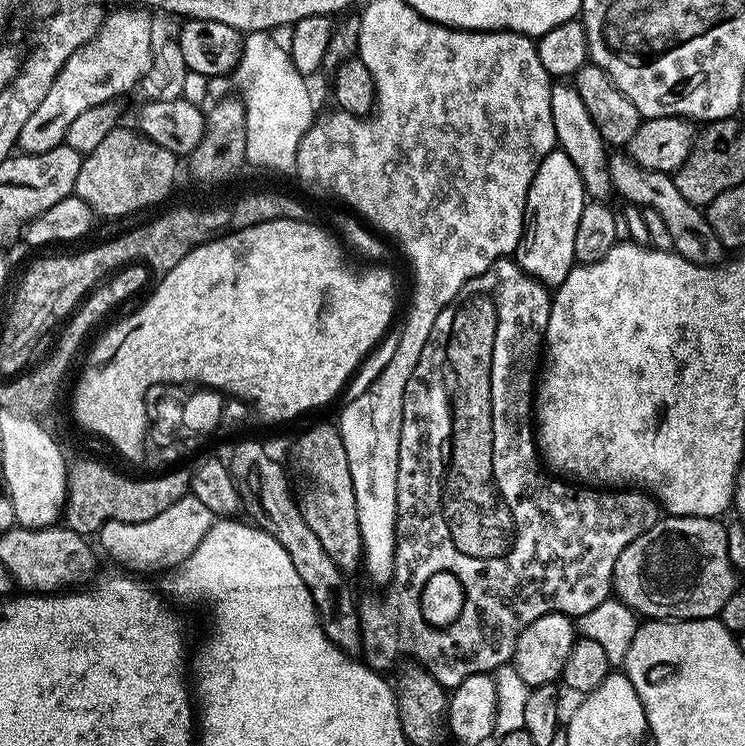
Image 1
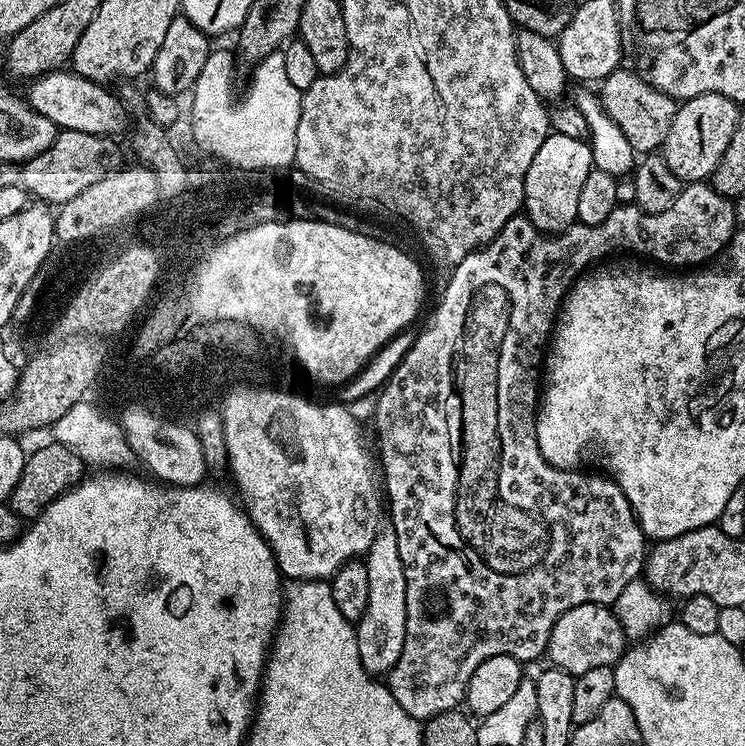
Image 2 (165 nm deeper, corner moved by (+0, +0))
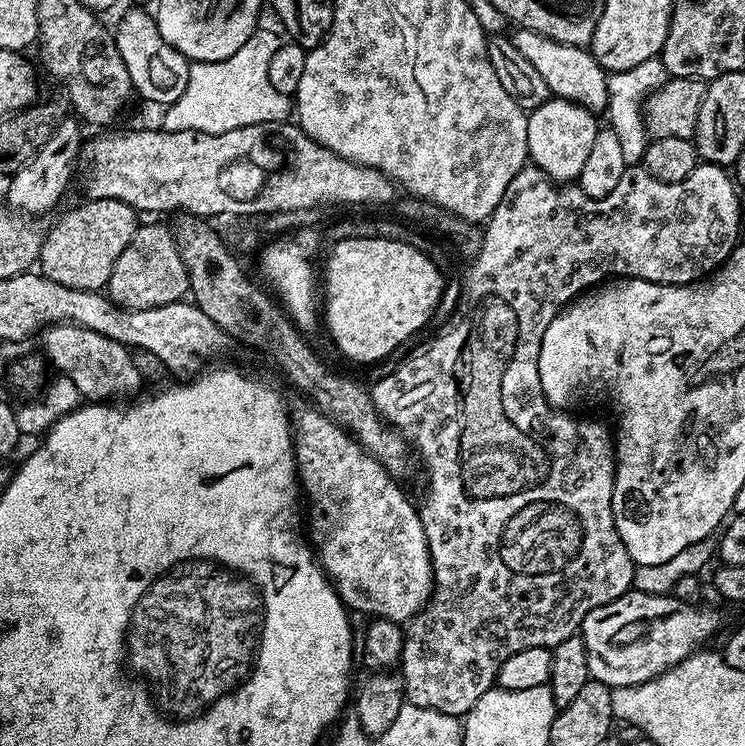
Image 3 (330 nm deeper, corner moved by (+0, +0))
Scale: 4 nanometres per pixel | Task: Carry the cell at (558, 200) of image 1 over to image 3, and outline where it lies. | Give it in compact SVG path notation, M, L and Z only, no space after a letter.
M550 98L528 113L528 155L531 163L554 181L579 181L582 166L590 154L590 146L594 146L598 131L596 120L597 117L581 104Z

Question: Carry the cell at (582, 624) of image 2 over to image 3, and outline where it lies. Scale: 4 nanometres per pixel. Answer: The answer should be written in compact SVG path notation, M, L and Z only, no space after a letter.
M629 590L624 593L623 596L614 598L614 602L606 602L602 606L598 606L594 610L590 610L584 615L584 621L580 623L578 629L578 635L584 639L584 645L586 646L586 662L588 663L588 675L591 679L602 682L607 688L621 688L622 686L638 686L642 682L647 680L653 680L658 674L662 674L667 668L674 667L675 664L680 664L684 661L691 652L697 651L716 631L720 628L720 616L721 613L714 608L700 607L695 603L688 603L686 601L677 600L672 594L667 595L655 595L652 593L639 592L635 590Z

